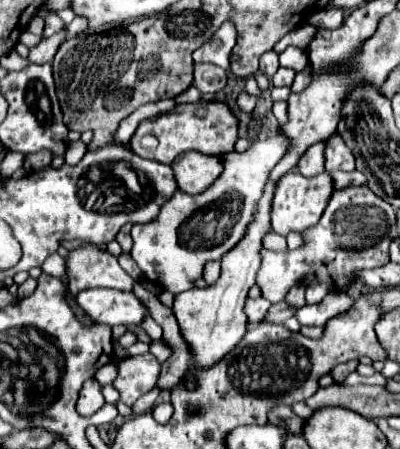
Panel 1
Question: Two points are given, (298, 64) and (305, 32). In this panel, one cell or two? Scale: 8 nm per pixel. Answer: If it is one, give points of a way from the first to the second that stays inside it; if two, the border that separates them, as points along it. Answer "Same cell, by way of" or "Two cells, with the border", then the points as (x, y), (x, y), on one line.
Two cells, with the border (278, 55), (281, 54), (281, 52), (283, 52), (285, 48), (291, 46), (296, 46), (301, 50), (307, 51)

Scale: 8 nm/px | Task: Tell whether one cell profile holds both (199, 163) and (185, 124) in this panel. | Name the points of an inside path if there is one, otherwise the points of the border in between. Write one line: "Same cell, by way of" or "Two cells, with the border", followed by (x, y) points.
Two cells, with the border (171, 165), (180, 155), (190, 151), (202, 152), (209, 156), (218, 156)

